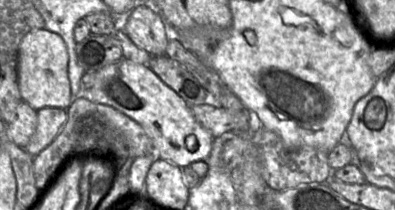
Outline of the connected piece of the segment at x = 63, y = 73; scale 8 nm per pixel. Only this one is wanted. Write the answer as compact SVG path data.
M46 29L31 30L18 49L18 86L22 100L38 111L46 107L67 109L74 101L68 77L68 52L60 35Z

